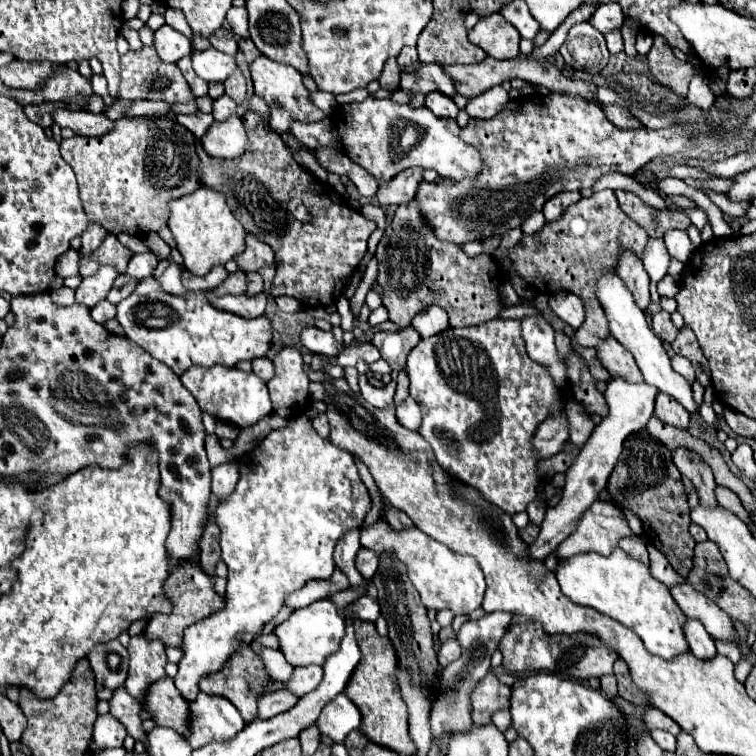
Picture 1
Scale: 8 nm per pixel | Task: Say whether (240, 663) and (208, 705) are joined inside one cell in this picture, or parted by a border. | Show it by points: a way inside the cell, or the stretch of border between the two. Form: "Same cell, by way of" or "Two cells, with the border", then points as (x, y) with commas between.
Two cells, with the border (200, 692), (227, 698), (237, 708), (246, 725)

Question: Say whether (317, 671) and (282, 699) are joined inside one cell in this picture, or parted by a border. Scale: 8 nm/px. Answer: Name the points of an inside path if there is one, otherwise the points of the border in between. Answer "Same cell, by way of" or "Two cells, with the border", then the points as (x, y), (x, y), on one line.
Two cells, with the border (268, 693), (276, 692), (277, 690), (287, 689), (293, 692), (293, 694), (296, 694), (298, 697), (300, 697)

